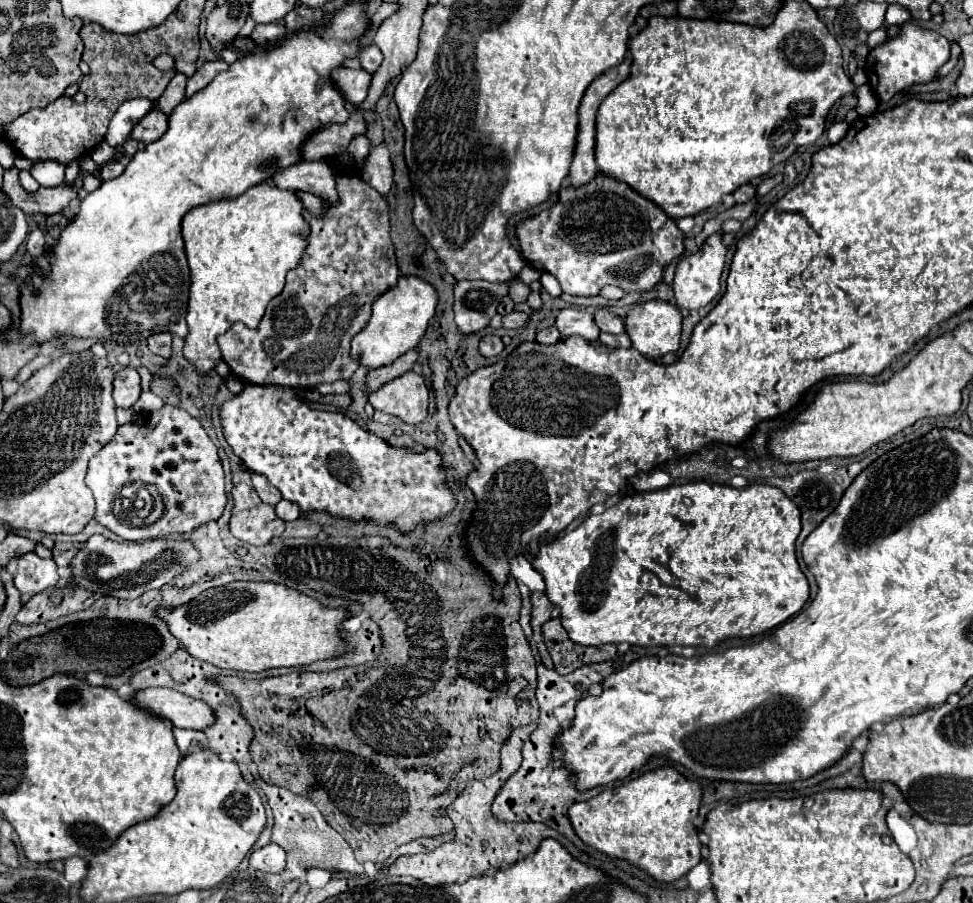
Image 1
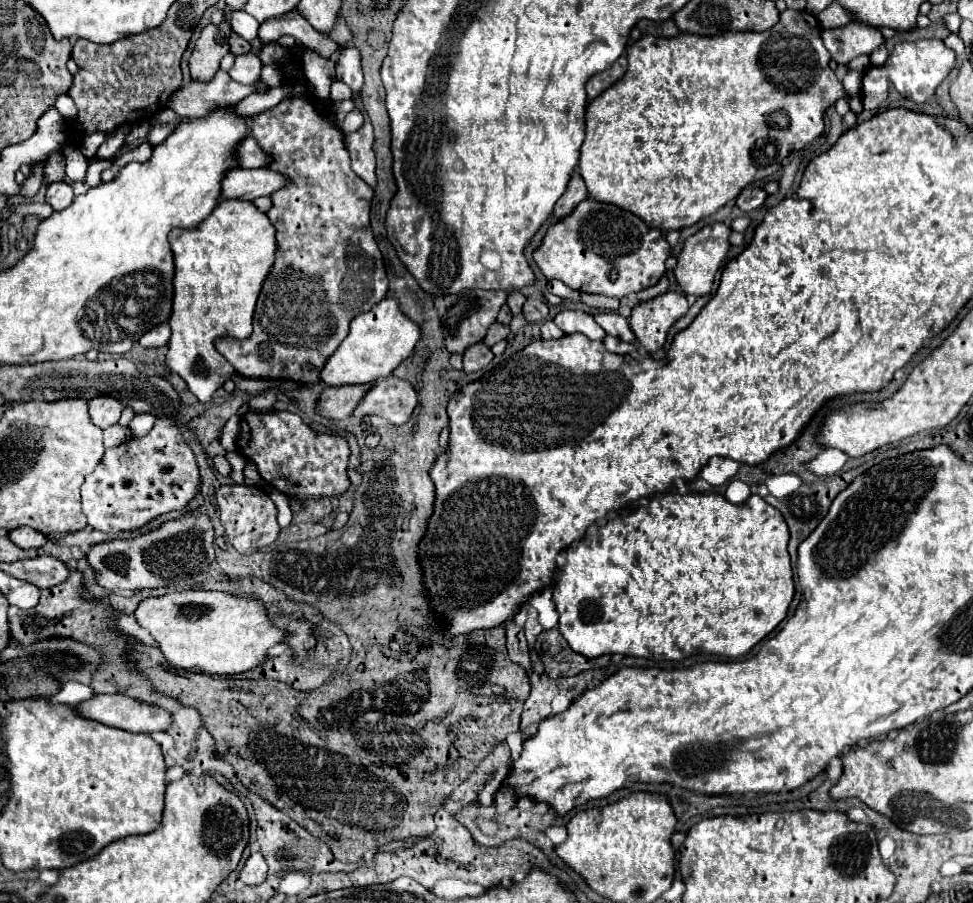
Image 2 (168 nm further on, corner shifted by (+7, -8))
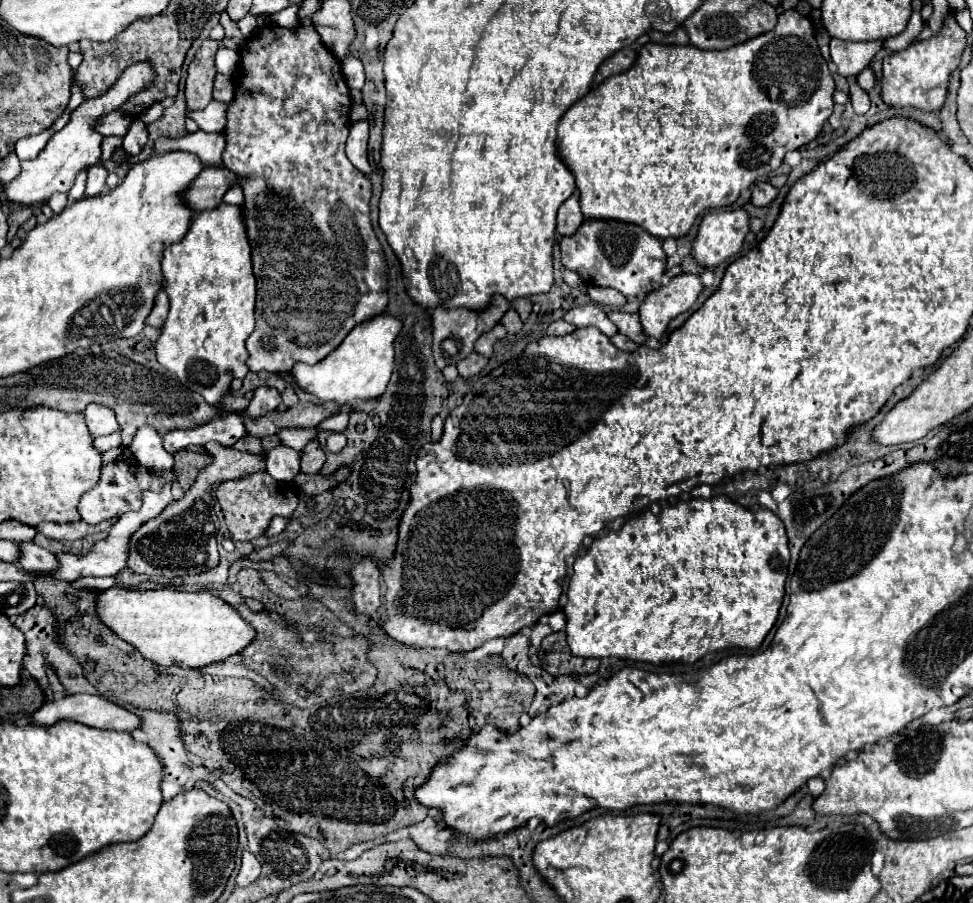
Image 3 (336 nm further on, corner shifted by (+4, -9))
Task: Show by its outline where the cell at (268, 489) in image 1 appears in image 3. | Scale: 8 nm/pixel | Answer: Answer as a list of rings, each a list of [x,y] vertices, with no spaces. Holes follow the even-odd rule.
[[[246,434],[244,438],[240,438],[240,442],[236,442],[234,448],[238,448],[238,450],[250,450],[250,452],[260,452],[262,450],[260,448],[260,438],[254,438],[250,434]]]

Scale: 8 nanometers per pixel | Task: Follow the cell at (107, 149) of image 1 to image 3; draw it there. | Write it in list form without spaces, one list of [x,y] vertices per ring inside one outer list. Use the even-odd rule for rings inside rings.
[[[194,132],[188,134],[184,138],[160,138],[156,142],[156,150],[188,150],[192,154],[196,154],[202,162],[212,164],[212,166],[222,166],[222,152],[224,152],[226,140],[224,134],[208,134],[208,132]]]

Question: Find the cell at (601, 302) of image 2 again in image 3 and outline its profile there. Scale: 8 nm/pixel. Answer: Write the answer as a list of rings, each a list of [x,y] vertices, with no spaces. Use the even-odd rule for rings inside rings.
[[[588,286],[588,296],[592,298],[592,302],[600,304],[600,306],[612,306],[612,308],[622,308],[626,298],[614,290],[614,288],[602,288],[602,286]]]

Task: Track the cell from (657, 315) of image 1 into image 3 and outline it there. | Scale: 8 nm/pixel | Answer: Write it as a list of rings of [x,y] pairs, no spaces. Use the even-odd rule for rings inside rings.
[[[696,274],[674,276],[668,284],[652,290],[640,306],[640,322],[648,338],[660,338],[678,314],[686,312],[702,292],[704,284]]]

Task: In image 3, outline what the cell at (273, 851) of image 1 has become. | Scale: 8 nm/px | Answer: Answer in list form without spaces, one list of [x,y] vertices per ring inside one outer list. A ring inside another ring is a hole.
[[[248,850],[242,852],[242,866],[236,876],[238,886],[250,886],[260,876],[260,862]]]

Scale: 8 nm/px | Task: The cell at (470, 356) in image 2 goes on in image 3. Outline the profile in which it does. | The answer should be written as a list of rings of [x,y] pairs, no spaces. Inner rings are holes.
[[[472,352],[472,354],[466,356],[464,360],[460,360],[460,362],[456,364],[456,368],[458,368],[458,374],[460,374],[462,378],[470,378],[470,376],[476,376],[476,374],[486,366],[486,362],[488,362],[488,358]]]

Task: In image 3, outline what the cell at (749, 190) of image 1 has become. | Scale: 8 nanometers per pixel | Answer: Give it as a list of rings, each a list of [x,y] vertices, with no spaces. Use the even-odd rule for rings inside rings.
[[[760,182],[752,186],[752,202],[756,206],[768,206],[776,196],[778,196],[778,190],[768,182]]]

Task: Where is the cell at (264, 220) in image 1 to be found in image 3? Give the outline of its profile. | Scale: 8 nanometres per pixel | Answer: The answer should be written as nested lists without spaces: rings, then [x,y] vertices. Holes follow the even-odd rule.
[[[220,204],[210,212],[196,214],[188,234],[178,244],[164,250],[162,274],[166,280],[166,292],[170,296],[170,312],[154,344],[156,358],[164,368],[174,372],[186,388],[204,396],[208,404],[220,402],[220,398],[230,390],[230,382],[234,378],[242,380],[248,374],[248,350],[244,342],[254,328],[256,294],[256,278],[252,276],[250,264],[250,244],[244,236],[244,224],[240,224],[240,208],[230,204]]]

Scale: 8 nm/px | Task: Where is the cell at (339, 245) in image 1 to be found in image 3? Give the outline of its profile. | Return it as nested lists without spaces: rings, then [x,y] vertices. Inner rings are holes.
[[[302,18],[296,26],[296,30],[288,30],[276,24],[256,30],[252,38],[244,42],[240,48],[240,64],[238,64],[238,76],[234,76],[234,100],[228,104],[226,112],[226,126],[224,126],[224,136],[226,136],[226,148],[222,152],[222,164],[228,168],[232,174],[236,174],[238,184],[244,192],[244,204],[240,206],[244,226],[246,226],[246,236],[252,246],[252,268],[256,276],[256,328],[246,340],[246,348],[250,352],[248,358],[248,368],[252,372],[274,372],[274,374],[284,374],[290,372],[294,362],[302,360],[308,364],[314,364],[322,358],[326,358],[334,348],[340,346],[340,342],[348,336],[348,332],[358,326],[358,322],[366,322],[378,314],[384,312],[388,304],[386,296],[386,262],[384,262],[384,252],[382,246],[372,230],[370,224],[370,194],[372,194],[372,184],[368,176],[358,172],[352,162],[344,154],[344,144],[348,138],[348,126],[350,126],[350,108],[352,108],[352,96],[350,88],[342,76],[340,70],[340,60],[324,46],[320,40],[320,34],[316,32],[314,24],[310,18]]]

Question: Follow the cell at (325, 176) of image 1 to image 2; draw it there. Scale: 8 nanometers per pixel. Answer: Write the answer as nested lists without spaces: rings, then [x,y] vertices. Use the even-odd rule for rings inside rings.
[[[237,169],[229,171],[223,183],[223,199],[243,199],[253,201],[257,197],[273,195],[275,191],[289,185],[291,179],[279,171],[271,169]]]

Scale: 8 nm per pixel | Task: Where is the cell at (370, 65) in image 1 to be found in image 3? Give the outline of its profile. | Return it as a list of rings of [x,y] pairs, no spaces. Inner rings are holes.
[[[348,56],[348,60],[342,60],[342,72],[344,72],[344,78],[346,78],[350,88],[362,90],[362,86],[364,86],[364,68],[362,68],[360,60],[356,60],[354,56]]]

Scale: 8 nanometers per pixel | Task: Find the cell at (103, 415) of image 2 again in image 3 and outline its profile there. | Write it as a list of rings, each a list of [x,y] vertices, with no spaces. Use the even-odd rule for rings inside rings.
[[[88,404],[88,408],[82,412],[86,418],[86,426],[92,438],[98,436],[108,436],[118,430],[116,416],[112,416],[110,408],[104,408],[100,404]]]

